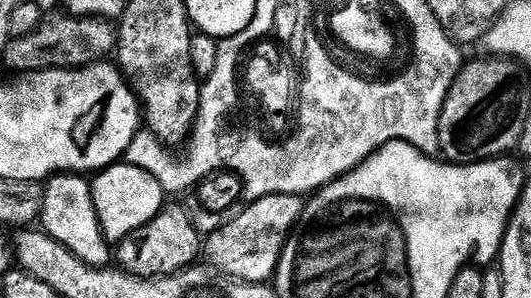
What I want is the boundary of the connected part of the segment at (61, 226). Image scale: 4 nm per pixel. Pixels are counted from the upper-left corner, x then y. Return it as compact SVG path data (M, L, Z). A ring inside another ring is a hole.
M58 174L49 184L50 189L44 192L41 227L85 263L93 266L109 265L112 260L112 244L102 232L91 181L82 174Z

